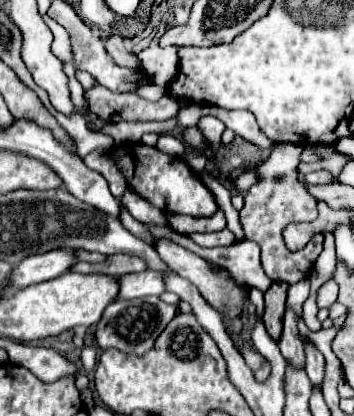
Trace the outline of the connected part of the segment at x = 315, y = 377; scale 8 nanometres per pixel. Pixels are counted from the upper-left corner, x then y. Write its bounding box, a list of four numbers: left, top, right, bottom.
[306,346,324,388]

